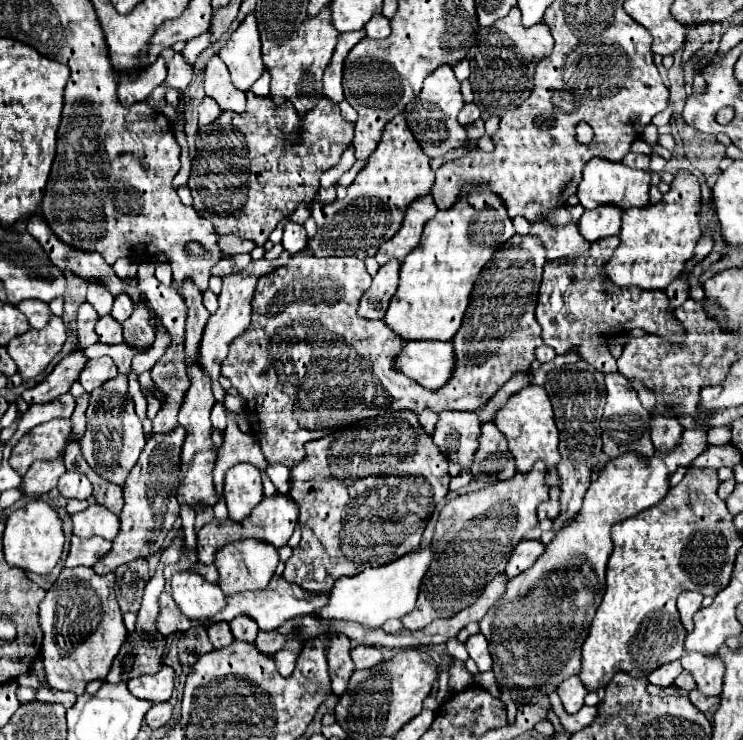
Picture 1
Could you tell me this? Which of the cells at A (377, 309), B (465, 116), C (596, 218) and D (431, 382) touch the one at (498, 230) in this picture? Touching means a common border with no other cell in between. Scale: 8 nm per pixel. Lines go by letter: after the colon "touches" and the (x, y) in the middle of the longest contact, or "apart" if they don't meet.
A: touches (395, 292)
B: apart
C: apart
D: touches (429, 339)

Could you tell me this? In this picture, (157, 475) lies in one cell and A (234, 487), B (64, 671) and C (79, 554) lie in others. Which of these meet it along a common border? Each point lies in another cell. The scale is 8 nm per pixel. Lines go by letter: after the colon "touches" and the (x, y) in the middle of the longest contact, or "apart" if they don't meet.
A: apart
B: touches (101, 574)
C: touches (103, 556)

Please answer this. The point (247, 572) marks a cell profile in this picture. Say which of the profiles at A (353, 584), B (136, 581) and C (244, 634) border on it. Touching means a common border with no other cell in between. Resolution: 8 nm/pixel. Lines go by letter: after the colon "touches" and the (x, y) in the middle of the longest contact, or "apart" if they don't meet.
A: apart
B: apart
C: apart

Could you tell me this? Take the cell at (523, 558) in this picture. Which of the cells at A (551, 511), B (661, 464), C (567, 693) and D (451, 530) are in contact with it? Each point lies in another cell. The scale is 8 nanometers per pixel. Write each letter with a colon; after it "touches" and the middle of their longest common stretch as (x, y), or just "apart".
A: apart
B: touches (533, 564)
C: apart
D: touches (511, 555)

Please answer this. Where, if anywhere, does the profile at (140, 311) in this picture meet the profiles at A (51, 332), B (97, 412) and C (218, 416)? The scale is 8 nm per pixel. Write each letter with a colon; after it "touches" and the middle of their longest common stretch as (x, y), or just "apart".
A: apart
B: apart
C: apart

